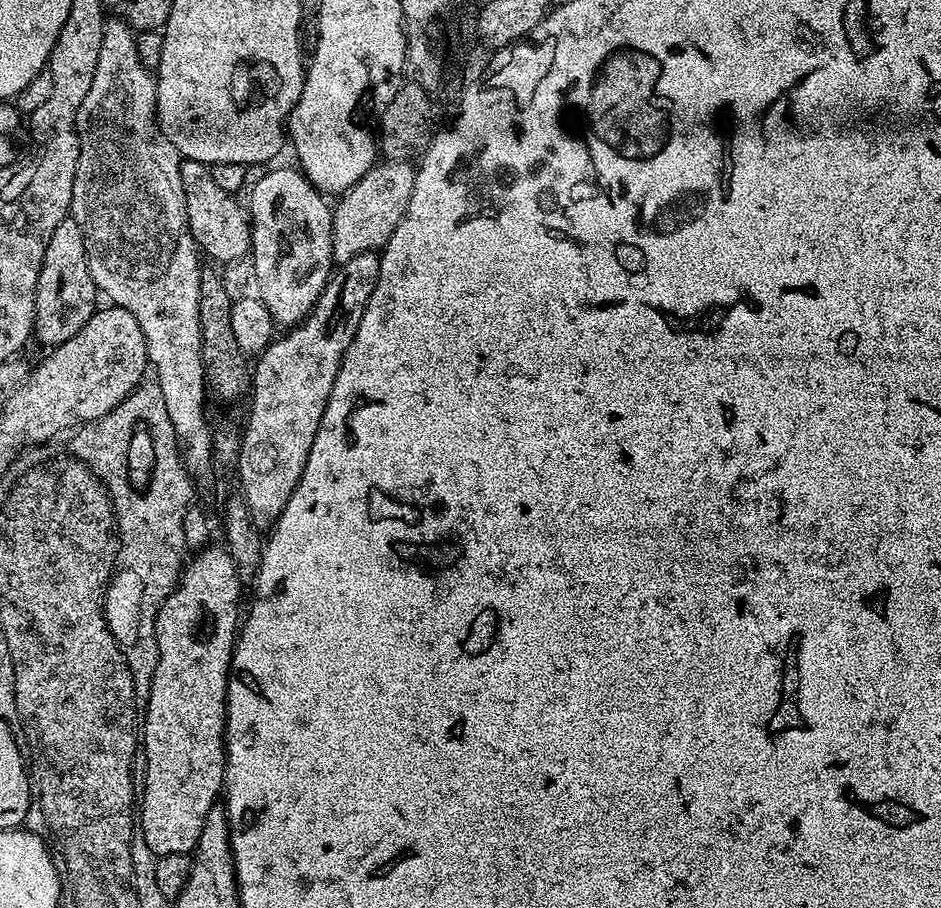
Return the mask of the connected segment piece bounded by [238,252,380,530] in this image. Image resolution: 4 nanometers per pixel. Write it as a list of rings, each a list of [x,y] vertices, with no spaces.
[[[363,252],[362,254],[358,254],[358,258],[350,258],[350,262],[339,265],[339,267],[333,271],[332,277],[328,279],[328,285],[322,290],[322,294],[311,312],[304,317],[301,323],[295,325],[291,330],[285,331],[288,333],[286,333],[284,337],[281,335],[279,338],[273,339],[272,345],[265,352],[260,353],[258,359],[255,361],[254,367],[251,369],[252,386],[250,389],[250,401],[252,400],[252,405],[248,408],[248,429],[243,429],[242,439],[240,441],[238,469],[240,468],[241,489],[239,488],[239,491],[244,497],[246,506],[252,515],[252,521],[256,524],[257,529],[271,529],[272,525],[275,524],[276,520],[282,514],[282,510],[286,510],[286,502],[290,498],[290,494],[294,494],[294,490],[302,478],[302,470],[306,466],[306,458],[310,458],[310,446],[314,446],[314,438],[318,434],[318,426],[322,422],[322,414],[328,405],[330,390],[334,390],[334,378],[338,378],[338,370],[340,369],[342,358],[346,354],[346,350],[358,330],[358,322],[362,322],[362,314],[370,302],[370,294],[374,294],[374,286],[378,282],[379,273],[380,258],[376,252]]]

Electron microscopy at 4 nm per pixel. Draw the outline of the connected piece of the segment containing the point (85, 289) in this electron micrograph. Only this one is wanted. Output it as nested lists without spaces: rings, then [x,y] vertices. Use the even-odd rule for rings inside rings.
[[[65,218],[54,226],[54,234],[50,234],[50,242],[47,243],[46,254],[42,258],[42,266],[38,274],[38,286],[36,287],[36,326],[35,339],[41,340],[47,346],[55,346],[74,338],[86,322],[90,322],[92,315],[98,311],[98,289],[94,278],[90,274],[90,262],[86,258],[86,238],[82,238],[82,226],[71,218]]]

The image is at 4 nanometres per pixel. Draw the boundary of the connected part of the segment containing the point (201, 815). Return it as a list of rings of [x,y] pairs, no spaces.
[[[227,547],[199,549],[196,557],[189,559],[183,565],[180,579],[176,581],[176,589],[162,602],[156,612],[156,669],[152,675],[152,689],[148,699],[148,711],[145,714],[144,735],[142,743],[142,775],[144,792],[138,813],[141,816],[141,830],[145,834],[146,846],[150,848],[155,857],[166,854],[191,853],[196,847],[198,838],[202,834],[202,826],[206,822],[206,814],[217,803],[224,786],[224,749],[226,747],[226,701],[228,699],[228,673],[232,662],[232,650],[236,642],[238,616],[236,620],[236,607],[240,604],[240,591],[242,585],[238,578],[238,570],[234,566],[234,558],[228,553]]]

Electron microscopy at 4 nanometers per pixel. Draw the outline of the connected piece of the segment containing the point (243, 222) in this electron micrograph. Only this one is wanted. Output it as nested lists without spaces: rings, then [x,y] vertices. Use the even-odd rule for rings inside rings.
[[[181,159],[180,173],[190,234],[196,240],[197,249],[207,259],[209,256],[212,260],[221,260],[220,264],[224,266],[243,261],[252,247],[252,225],[245,205],[241,201],[239,204],[233,193],[222,190],[222,186],[214,182],[209,165],[197,160]]]

